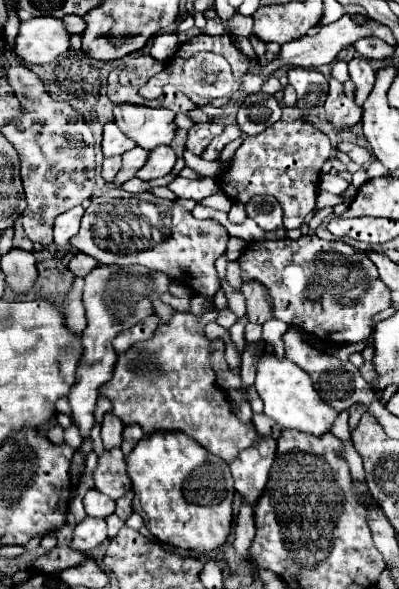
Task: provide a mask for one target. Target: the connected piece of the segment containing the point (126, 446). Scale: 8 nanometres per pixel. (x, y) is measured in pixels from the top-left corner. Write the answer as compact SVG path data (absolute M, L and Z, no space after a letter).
M128 425L126 429L124 429L124 437L122 437L122 445L120 445L120 449L122 449L122 453L124 455L128 455L132 449L134 449L134 445L142 439L142 429L138 429L136 425Z

